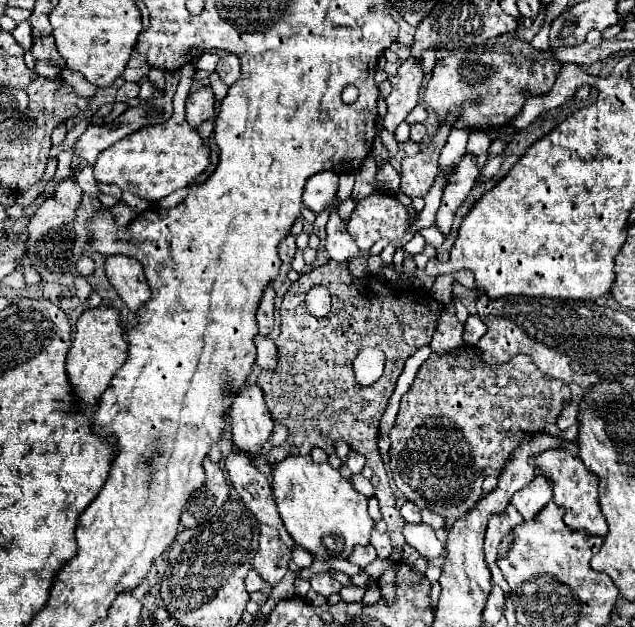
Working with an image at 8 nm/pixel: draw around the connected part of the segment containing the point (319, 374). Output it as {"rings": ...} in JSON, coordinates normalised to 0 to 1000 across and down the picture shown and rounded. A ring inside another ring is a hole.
{"rings":[[[518,415],[512,424],[493,427],[483,437],[474,437],[474,443],[468,450],[458,450],[455,463],[446,472],[443,482],[443,517],[439,517],[439,536],[433,542],[436,552],[436,587],[433,590],[411,590],[405,612],[414,619],[417,625],[417,638],[420,638],[420,651],[427,657],[427,667],[433,676],[443,676],[455,686],[452,702],[439,711],[439,715],[427,715],[420,721],[420,737],[424,743],[433,743],[436,737],[443,737],[452,727],[471,727],[471,724],[487,724],[490,715],[502,711],[502,715],[515,715],[524,711],[528,702],[540,702],[550,708],[553,718],[569,721],[578,730],[578,743],[587,750],[587,756],[597,762],[594,785],[591,791],[597,794],[597,810],[603,820],[603,829],[609,833],[609,852],[616,858],[616,868],[622,874],[631,874],[638,868],[638,858],[631,852],[631,842],[638,836],[638,829],[631,826],[628,813],[622,810],[622,791],[613,774],[613,761],[603,750],[603,737],[600,737],[600,721],[594,715],[594,699],[597,692],[597,670],[600,660],[606,654],[606,644],[616,632],[616,625],[622,622],[622,609],[631,596],[638,582],[638,574],[644,568],[666,552],[676,550],[679,537],[688,523],[688,510],[694,504],[698,485],[688,482],[672,463],[641,463],[641,459],[625,459],[619,453],[613,453],[606,443],[600,440],[572,440],[572,443],[559,443],[550,434],[550,421],[546,418],[528,418]],[[493,453],[509,453],[518,459],[524,485],[521,485],[521,498],[515,504],[493,504],[487,501],[487,494],[480,491],[480,466],[493,456]],[[572,555],[594,555],[603,558],[609,568],[606,577],[606,593],[603,600],[587,612],[587,616],[569,616],[559,606],[559,593],[556,593],[556,574],[559,568],[572,558]],[[506,692],[515,692],[518,702],[509,702]]]}

